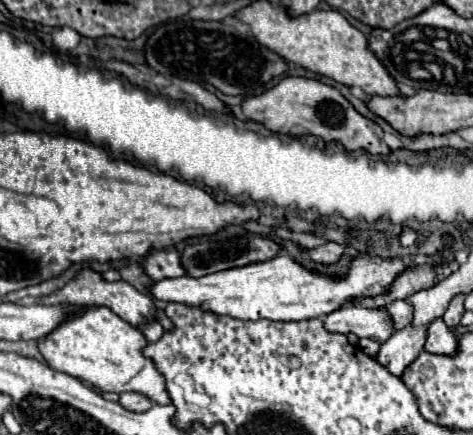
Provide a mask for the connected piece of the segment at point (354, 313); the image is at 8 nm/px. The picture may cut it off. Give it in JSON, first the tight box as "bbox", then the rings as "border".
{"bbox":[323,306,395,342],"border":[[[341,306],[323,316],[323,328],[335,334],[353,332],[359,338],[371,338],[385,342],[395,330],[387,310],[367,310],[363,306]]]}

